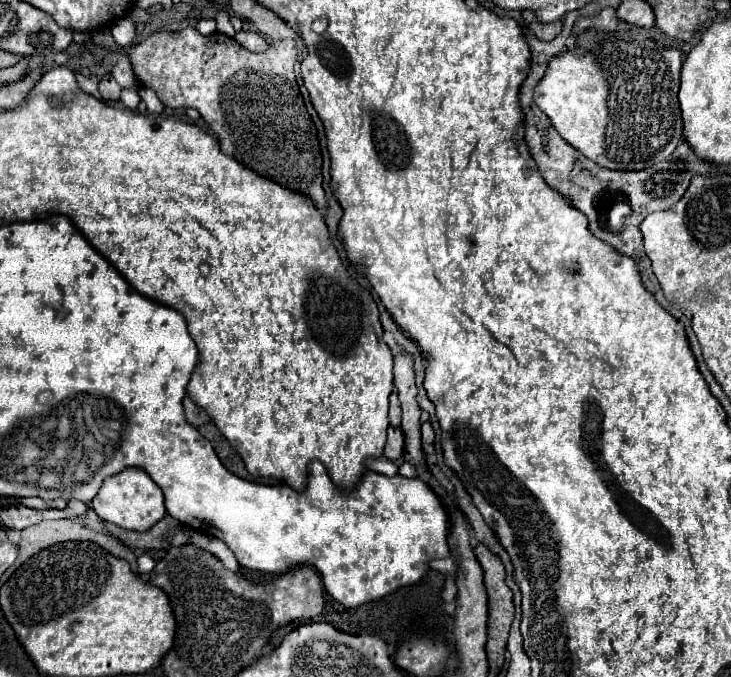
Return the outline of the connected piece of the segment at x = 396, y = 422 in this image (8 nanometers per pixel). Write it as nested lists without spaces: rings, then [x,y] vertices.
[[[394,391],[394,393],[390,395],[390,425],[400,427],[400,417],[402,417],[402,411],[400,411],[400,401],[398,401],[398,393]]]

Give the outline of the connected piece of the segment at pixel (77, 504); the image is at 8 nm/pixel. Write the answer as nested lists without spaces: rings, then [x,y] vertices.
[[[70,501],[68,507],[64,509],[64,517],[76,517],[76,515],[84,515],[88,511],[88,505],[84,501]]]

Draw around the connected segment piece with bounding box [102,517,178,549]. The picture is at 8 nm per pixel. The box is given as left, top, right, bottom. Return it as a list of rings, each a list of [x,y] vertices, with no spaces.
[[[164,517],[162,521],[158,521],[152,529],[148,531],[130,531],[130,529],[122,529],[118,525],[112,525],[108,521],[102,521],[102,527],[106,529],[106,533],[110,533],[112,537],[120,539],[126,547],[132,547],[132,549],[166,549],[166,543],[164,543],[164,533],[170,529],[170,527],[176,527],[178,521],[172,519],[172,517]]]

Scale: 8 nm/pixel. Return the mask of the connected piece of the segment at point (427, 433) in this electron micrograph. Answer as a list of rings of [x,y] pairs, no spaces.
[[[430,423],[422,425],[422,451],[426,455],[434,453],[434,429],[432,429]]]

